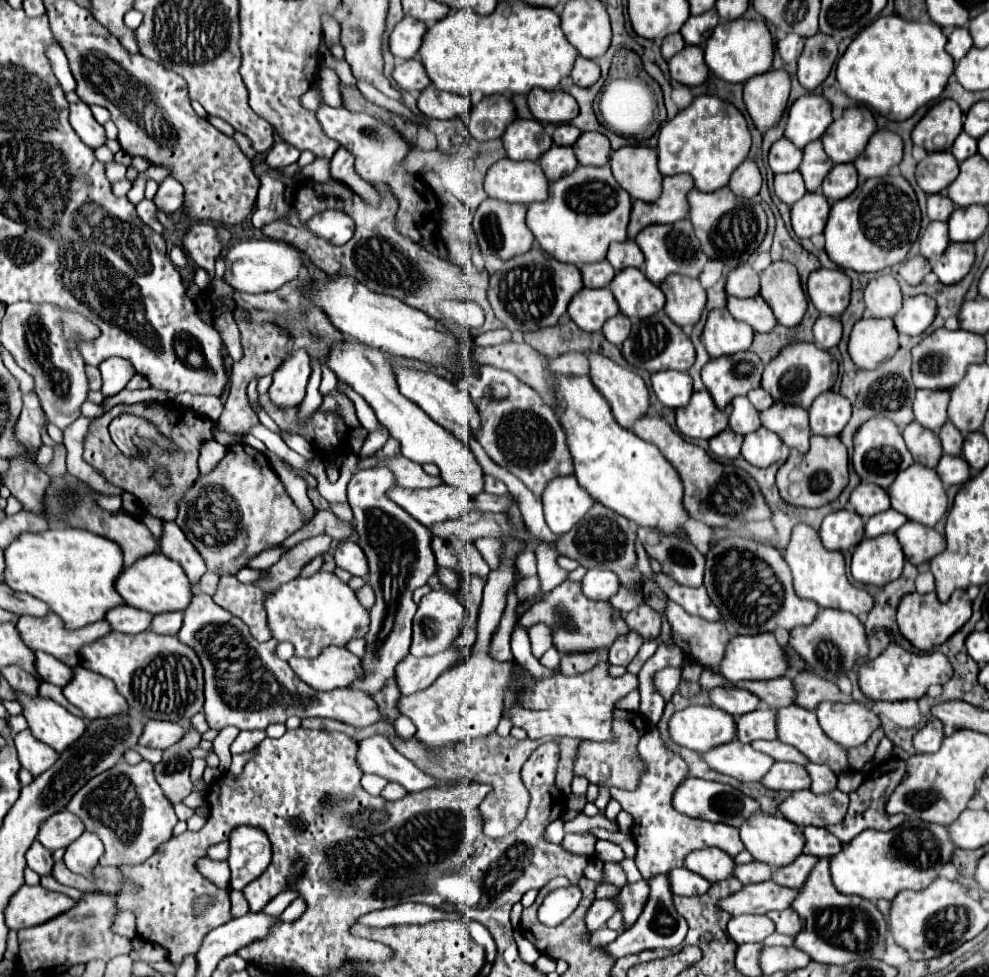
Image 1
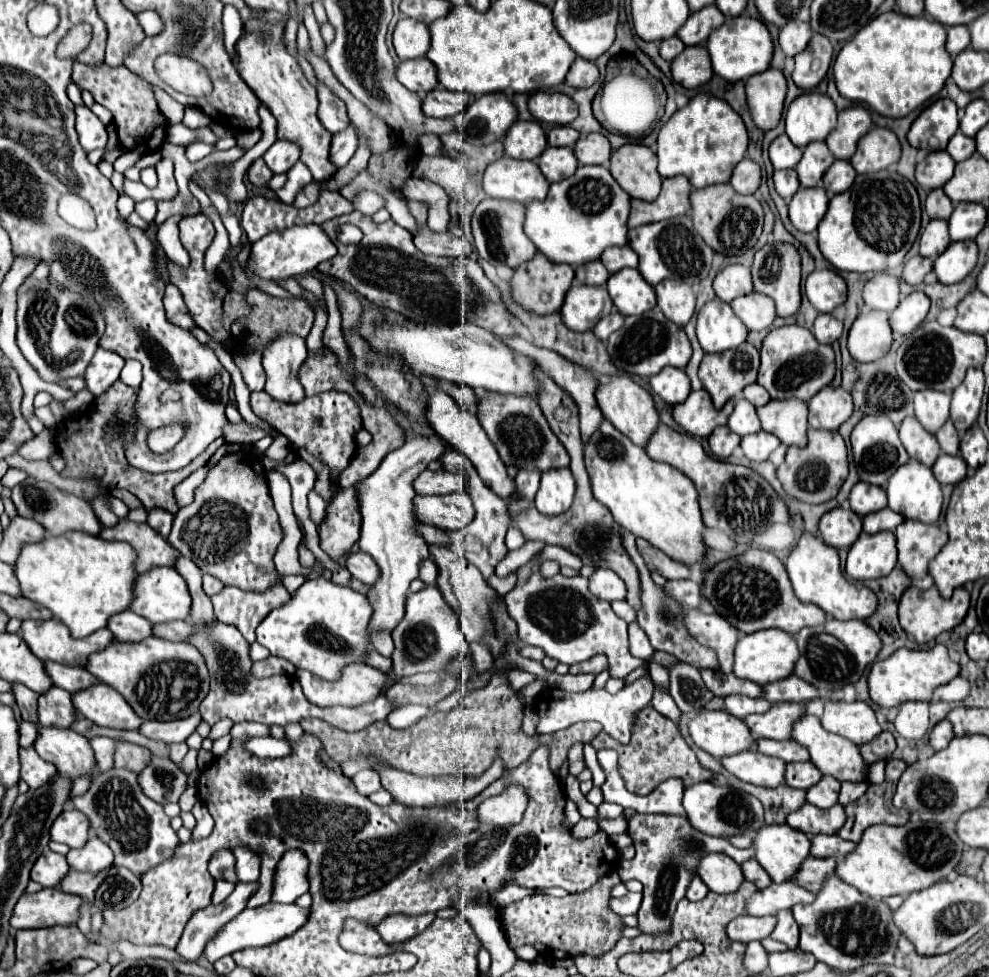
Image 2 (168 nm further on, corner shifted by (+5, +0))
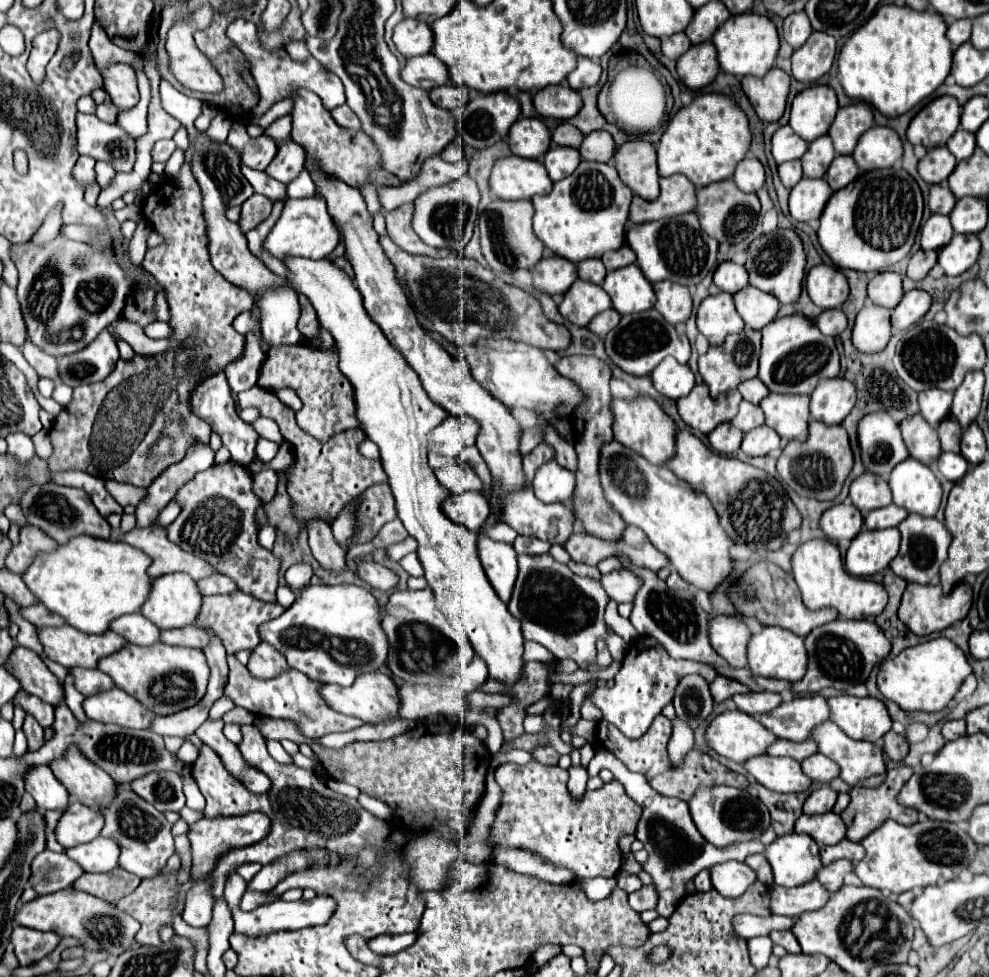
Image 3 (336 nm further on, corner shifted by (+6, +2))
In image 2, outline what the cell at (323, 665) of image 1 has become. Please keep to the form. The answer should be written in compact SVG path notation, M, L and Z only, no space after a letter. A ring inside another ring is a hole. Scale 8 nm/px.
M349 664L349 666L345 666L343 676L337 682L327 682L323 678L317 678L315 674L311 674L307 670L297 670L295 676L297 676L297 680L303 688L305 698L311 704L321 706L321 708L327 708L327 706L363 706L365 702L371 702L373 698L377 698L387 684L387 676L381 670L377 670L369 664Z

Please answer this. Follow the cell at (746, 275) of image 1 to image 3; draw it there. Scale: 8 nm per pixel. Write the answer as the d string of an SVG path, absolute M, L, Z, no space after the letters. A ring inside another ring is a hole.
M722 262L716 272L714 272L714 284L718 286L718 290L728 292L728 294L736 294L738 290L748 286L748 272L744 266L734 264L734 262Z

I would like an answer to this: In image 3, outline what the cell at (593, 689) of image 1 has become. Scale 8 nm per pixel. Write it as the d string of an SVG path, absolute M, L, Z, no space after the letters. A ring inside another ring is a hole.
M640 636L636 638L624 658L624 666L616 674L616 684L612 688L598 688L592 692L590 702L602 712L602 720L614 724L626 738L640 738L650 728L652 720L662 712L662 708L672 700L674 688L680 676L686 674L700 674L708 682L714 680L716 670L708 664L694 662L694 660L674 660L668 652L652 638Z

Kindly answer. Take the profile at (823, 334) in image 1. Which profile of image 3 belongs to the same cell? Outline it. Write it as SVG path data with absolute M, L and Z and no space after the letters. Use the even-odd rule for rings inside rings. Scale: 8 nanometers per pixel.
M824 310L818 318L816 318L816 326L824 336L838 336L844 332L846 328L846 316L842 310Z

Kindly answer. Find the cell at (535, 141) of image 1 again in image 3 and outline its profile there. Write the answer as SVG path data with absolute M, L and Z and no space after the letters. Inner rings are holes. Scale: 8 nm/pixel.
M520 118L508 134L512 154L522 158L540 158L550 148L550 132L540 118Z

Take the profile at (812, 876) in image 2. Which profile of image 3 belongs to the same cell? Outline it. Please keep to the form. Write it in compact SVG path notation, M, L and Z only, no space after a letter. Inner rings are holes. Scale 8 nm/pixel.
M836 860L828 866L822 866L816 872L816 880L828 890L828 892L836 892L836 888L840 888L844 876L852 872L852 862L850 860Z

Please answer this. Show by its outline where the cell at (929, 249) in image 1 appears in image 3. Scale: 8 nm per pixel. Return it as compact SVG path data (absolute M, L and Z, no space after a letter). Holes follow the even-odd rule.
M932 214L928 218L928 222L922 226L920 238L922 238L922 248L924 250L934 250L938 252L940 248L944 248L950 238L952 238L952 226L950 226L950 218L944 214Z

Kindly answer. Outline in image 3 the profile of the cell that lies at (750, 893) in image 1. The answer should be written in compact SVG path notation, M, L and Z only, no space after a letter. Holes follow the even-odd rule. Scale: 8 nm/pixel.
M810 880L796 888L772 886L770 892L770 912L784 916L800 916L800 912L810 912L822 908L828 902L830 892L820 888L816 880Z

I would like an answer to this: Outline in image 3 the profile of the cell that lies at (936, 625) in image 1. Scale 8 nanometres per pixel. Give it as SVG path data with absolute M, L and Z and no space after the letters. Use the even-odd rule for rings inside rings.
M962 582L958 584L950 594L944 594L940 586L922 586L922 584L908 584L902 604L898 610L898 618L916 634L916 636L928 636L932 632L940 632L954 622L960 622L966 618L968 610L972 606L972 586Z

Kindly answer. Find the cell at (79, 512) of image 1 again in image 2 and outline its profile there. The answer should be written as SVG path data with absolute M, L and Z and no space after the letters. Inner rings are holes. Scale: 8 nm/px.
M123 518L113 528L103 528L99 534L103 540L121 540L129 542L137 550L137 572L145 574L155 566L173 568L181 556L161 534L157 534L149 524L137 524Z

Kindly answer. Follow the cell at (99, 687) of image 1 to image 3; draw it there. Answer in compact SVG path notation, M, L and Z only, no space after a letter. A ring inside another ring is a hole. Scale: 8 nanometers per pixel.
M112 686L106 692L96 692L88 696L82 704L86 716L104 724L118 724L124 728L148 728L154 714L148 712L140 702Z

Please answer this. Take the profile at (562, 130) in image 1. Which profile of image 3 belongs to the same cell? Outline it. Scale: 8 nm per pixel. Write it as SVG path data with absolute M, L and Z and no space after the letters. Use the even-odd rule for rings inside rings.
M568 122L560 124L560 126L554 130L554 134L552 134L552 142L558 144L558 146L578 148L578 146L582 144L582 140L584 140L582 132L580 132L578 128L574 128L572 124L568 124Z

